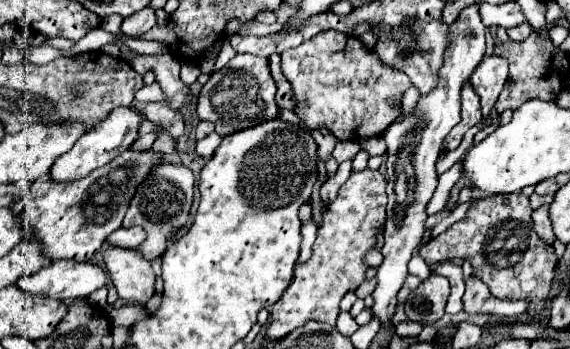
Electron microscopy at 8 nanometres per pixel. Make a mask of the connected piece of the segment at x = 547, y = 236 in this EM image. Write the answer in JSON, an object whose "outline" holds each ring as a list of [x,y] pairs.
{"outline":[[[542,204],[538,210],[532,212],[532,224],[534,224],[534,230],[536,234],[552,244],[554,242],[554,232],[552,232],[552,224],[550,224],[550,216],[548,216],[548,210],[550,210],[550,204]]]}

